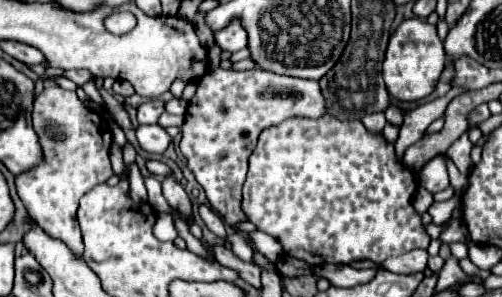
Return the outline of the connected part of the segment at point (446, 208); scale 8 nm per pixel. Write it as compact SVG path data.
M454 195L451 199L443 202L434 201L429 208L428 213L431 215L433 223L442 225L446 223L452 216L452 212L459 204L460 198Z

